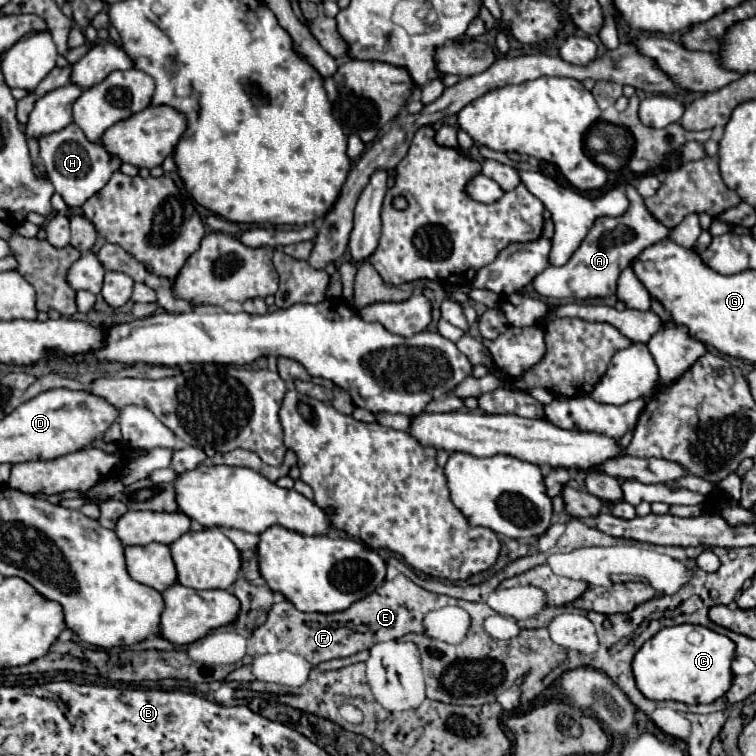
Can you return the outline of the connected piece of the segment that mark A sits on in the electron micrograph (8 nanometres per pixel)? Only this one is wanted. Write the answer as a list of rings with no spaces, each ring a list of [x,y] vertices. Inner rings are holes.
[[[634,185],[626,187],[626,195],[630,201],[630,207],[624,215],[618,217],[600,217],[586,239],[582,241],[580,249],[572,255],[572,259],[562,267],[546,267],[536,279],[534,289],[544,297],[574,297],[574,299],[588,299],[588,297],[606,297],[616,293],[616,281],[620,273],[630,267],[632,259],[640,255],[646,247],[650,247],[656,241],[662,241],[668,237],[670,229],[666,229],[660,221],[654,219],[654,215],[646,209],[644,199],[638,195]]]

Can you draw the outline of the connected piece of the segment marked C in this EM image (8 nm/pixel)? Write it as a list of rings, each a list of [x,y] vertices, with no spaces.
[[[702,625],[666,627],[638,649],[632,661],[632,673],[642,695],[652,701],[672,699],[686,705],[712,703],[732,685],[730,663],[734,659],[734,647],[726,635]]]

